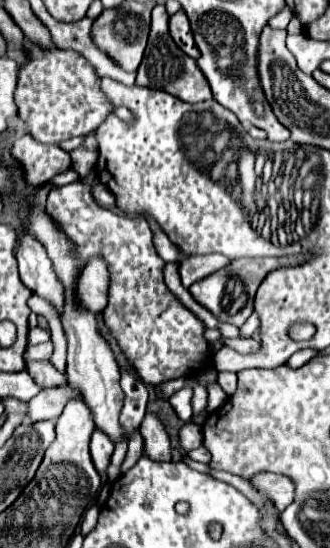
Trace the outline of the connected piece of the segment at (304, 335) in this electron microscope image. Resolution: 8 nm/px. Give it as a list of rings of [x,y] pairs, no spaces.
[[[298,322],[292,325],[289,331],[289,336],[295,341],[308,340],[312,334],[314,334],[314,328],[308,322]]]

